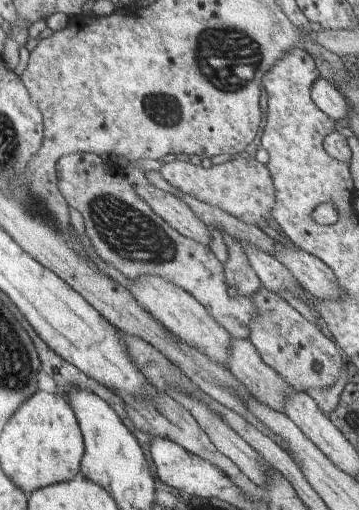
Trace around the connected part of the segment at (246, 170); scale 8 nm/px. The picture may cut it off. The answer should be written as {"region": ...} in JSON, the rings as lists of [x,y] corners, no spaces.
{"region":[[[247,154],[233,156],[224,163],[212,164],[209,168],[192,163],[182,156],[173,157],[164,161],[160,172],[162,178],[173,187],[213,208],[221,209],[239,221],[249,225],[261,223],[263,211],[267,213],[267,217],[273,218],[272,208],[276,202],[276,191],[270,171],[266,165]]]}

